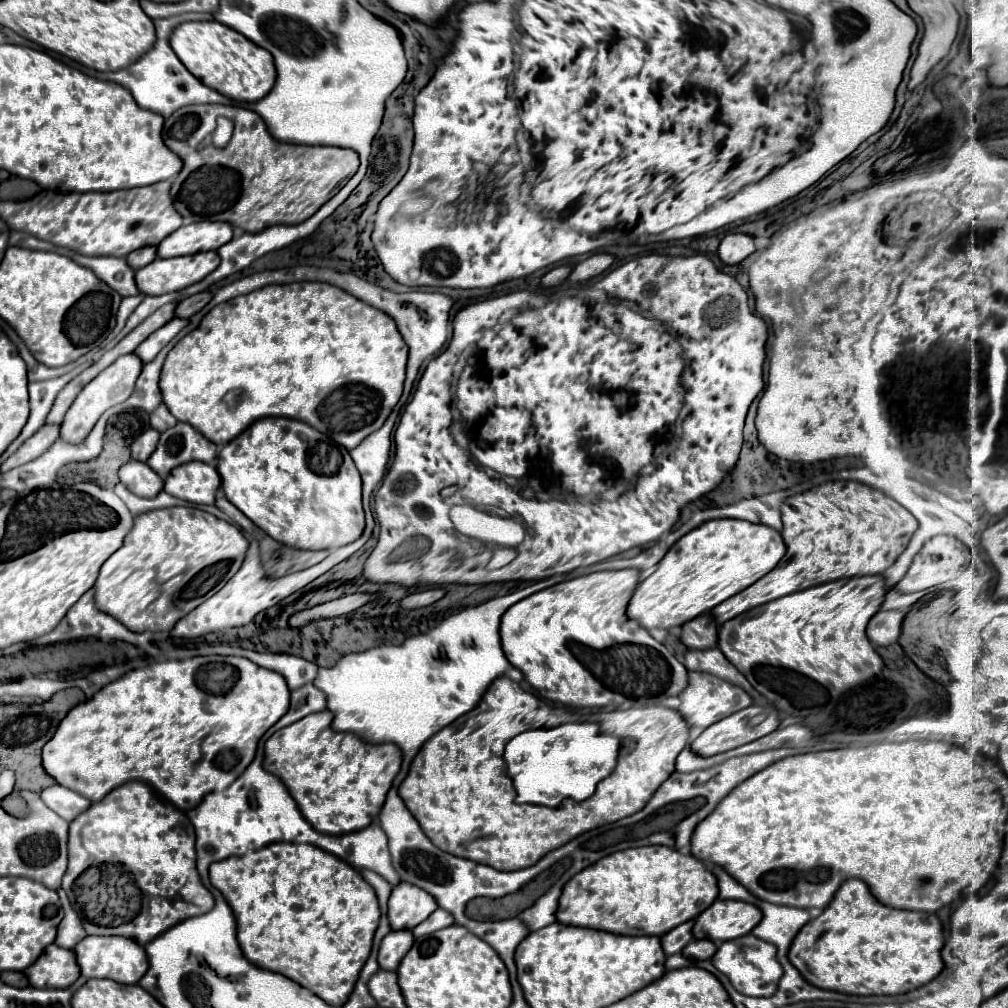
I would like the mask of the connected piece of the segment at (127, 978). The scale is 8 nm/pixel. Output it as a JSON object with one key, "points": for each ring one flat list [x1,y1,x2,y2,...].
{"points":[[85,936,73,952,81,968,81,976,85,978,109,978,119,984,137,984,149,968,143,946,123,936]]}

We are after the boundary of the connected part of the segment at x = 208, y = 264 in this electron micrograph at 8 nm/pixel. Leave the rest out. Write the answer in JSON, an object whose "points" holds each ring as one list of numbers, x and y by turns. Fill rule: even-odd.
{"points":[[197,252,179,258,155,258,147,268,135,274,135,282,141,294,167,294,183,290,203,280,211,270,219,266,217,252]]}

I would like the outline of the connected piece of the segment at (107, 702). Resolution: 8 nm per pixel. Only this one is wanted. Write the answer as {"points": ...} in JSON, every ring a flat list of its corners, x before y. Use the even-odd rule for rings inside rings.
{"points":[[197,656,197,658,189,658,189,660,167,660,167,662,155,662,151,666,145,668,137,668,131,670,127,674,123,674,121,678,113,680,111,684,107,684,105,688,101,688,91,700,85,700,83,704,71,708,71,712,61,720,55,736,43,746,43,768,45,772,55,778,57,784,71,788,73,792,79,792,81,796,85,796,91,802,99,802,103,800,111,790,115,790,117,786,131,782,131,780,141,780,147,782,151,788,155,788,157,792,161,792,171,804,175,804,179,810,189,812,191,808,195,808,203,796,207,796,209,792,215,792,219,788,229,786,233,780,237,780,239,774,243,774,243,770,251,764,251,760,255,758,255,750,257,750,257,742,259,738,287,712,289,708,289,688,283,680,283,676,279,676,277,672,259,668,257,664,253,664,247,658,239,658,239,656],[207,662,227,662,227,690,221,694,211,692,209,688,205,688,205,684,197,682,197,672,207,664]]}

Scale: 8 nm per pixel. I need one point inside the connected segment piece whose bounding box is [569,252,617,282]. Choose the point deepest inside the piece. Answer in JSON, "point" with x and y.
{"point":[597,264]}

